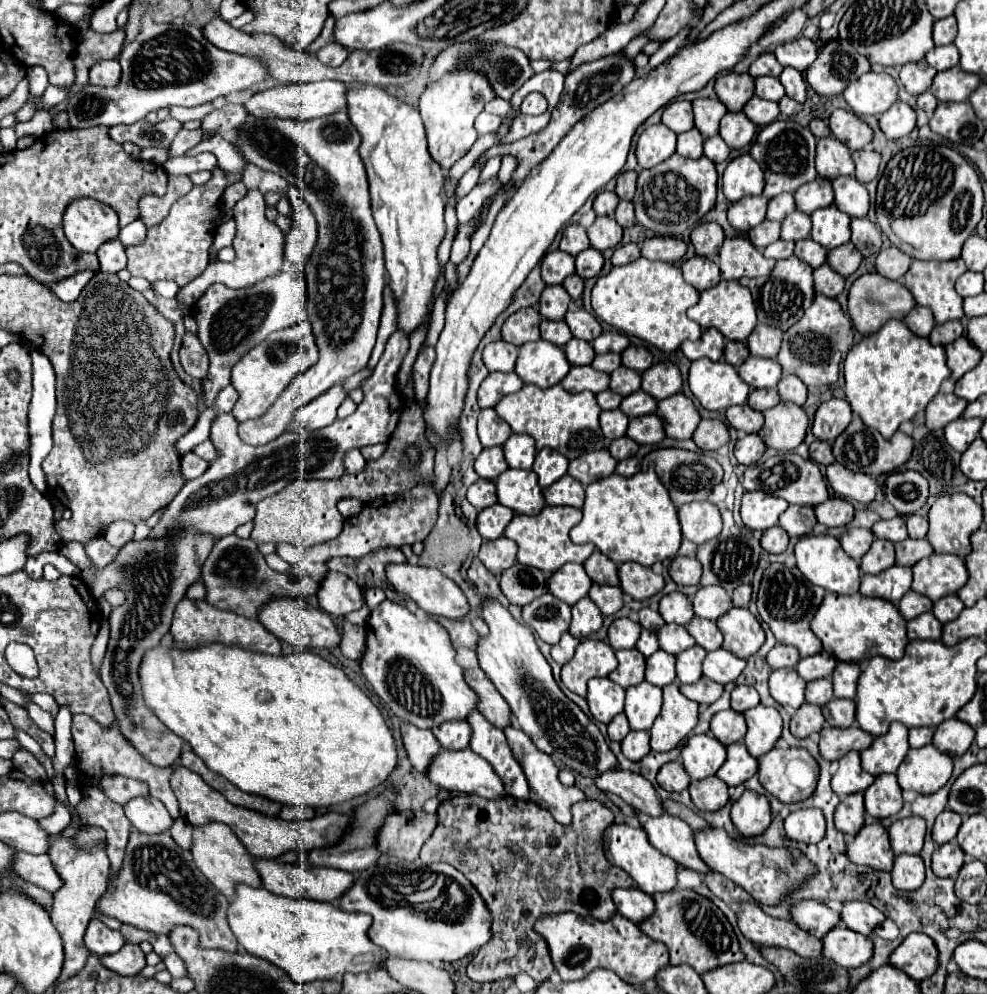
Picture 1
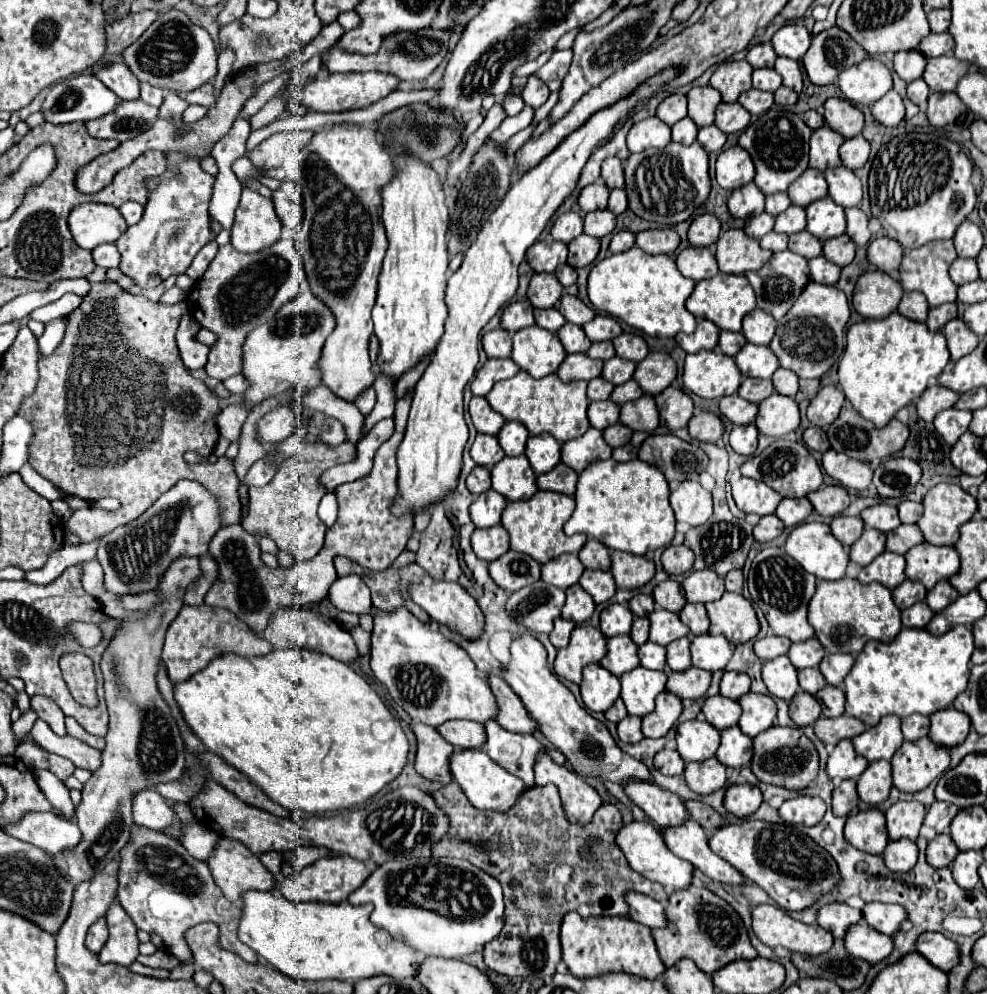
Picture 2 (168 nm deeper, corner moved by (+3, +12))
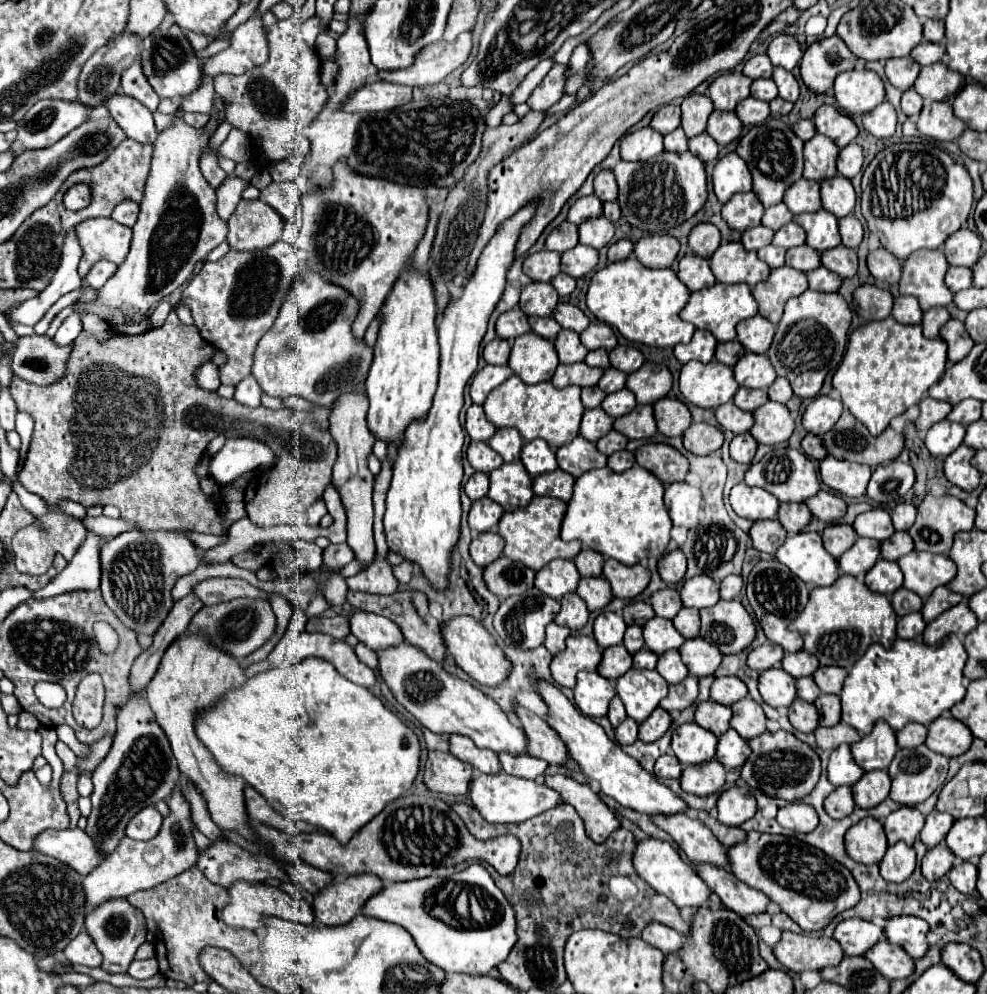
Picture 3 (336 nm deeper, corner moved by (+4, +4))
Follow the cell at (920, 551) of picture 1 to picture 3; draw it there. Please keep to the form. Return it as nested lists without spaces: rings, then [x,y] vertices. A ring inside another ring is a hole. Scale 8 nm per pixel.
[[[895,531],[891,535],[891,539],[881,543],[881,557],[887,561],[897,561],[899,557],[907,555],[909,551],[913,551],[913,539],[909,533],[905,531]]]

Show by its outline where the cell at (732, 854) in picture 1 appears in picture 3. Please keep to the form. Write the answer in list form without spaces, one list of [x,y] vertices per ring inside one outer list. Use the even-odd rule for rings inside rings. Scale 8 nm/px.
[[[749,831],[743,843],[727,849],[727,859],[737,879],[769,895],[803,931],[823,929],[835,915],[859,901],[859,887],[849,869],[799,837]]]

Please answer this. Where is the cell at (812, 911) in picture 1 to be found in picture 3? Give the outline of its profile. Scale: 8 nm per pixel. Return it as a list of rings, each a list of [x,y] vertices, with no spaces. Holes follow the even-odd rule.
[[[859,917],[843,919],[833,933],[833,939],[841,945],[845,955],[863,955],[871,945],[883,937],[883,929],[863,921]]]

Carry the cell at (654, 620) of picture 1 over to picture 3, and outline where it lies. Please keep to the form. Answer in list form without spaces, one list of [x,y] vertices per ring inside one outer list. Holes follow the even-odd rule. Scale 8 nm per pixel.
[[[631,601],[625,609],[623,609],[623,619],[627,625],[641,625],[645,621],[649,621],[651,617],[655,617],[655,611],[649,603],[645,601]]]

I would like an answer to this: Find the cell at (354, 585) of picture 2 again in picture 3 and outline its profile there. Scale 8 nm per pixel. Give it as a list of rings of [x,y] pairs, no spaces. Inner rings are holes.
[[[357,609],[349,615],[349,627],[351,627],[351,633],[373,651],[379,651],[403,641],[399,627],[391,619],[381,617],[377,613]]]

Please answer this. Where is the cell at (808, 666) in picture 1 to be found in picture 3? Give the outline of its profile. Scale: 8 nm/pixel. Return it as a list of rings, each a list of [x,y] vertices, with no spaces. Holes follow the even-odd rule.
[[[797,651],[797,653],[787,653],[781,661],[781,667],[797,679],[797,677],[813,675],[813,671],[817,671],[819,663],[817,663],[815,655],[807,653],[807,651]]]

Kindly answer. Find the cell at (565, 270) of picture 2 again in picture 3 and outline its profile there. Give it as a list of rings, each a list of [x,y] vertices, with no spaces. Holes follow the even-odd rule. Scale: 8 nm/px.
[[[559,273],[559,275],[551,281],[551,285],[557,289],[557,293],[559,293],[561,297],[567,297],[567,295],[575,289],[575,279],[569,277],[569,275],[565,275],[565,273]]]

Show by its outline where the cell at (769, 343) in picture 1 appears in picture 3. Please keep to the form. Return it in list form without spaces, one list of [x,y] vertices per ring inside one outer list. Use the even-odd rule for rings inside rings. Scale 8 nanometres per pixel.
[[[755,315],[737,325],[737,339],[751,353],[765,353],[773,341],[775,327],[765,317]]]

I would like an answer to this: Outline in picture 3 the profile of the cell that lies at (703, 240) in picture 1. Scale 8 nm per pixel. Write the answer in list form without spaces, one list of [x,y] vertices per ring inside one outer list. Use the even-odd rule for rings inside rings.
[[[699,223],[689,233],[689,249],[693,253],[697,253],[699,257],[709,259],[715,253],[715,249],[719,247],[719,239],[721,239],[721,235],[715,225]]]

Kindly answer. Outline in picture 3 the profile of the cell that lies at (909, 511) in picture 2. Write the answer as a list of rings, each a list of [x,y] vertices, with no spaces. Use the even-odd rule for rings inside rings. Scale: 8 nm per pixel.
[[[899,503],[893,511],[891,511],[891,519],[897,531],[909,531],[909,527],[913,525],[913,519],[917,515],[917,509],[911,503]]]

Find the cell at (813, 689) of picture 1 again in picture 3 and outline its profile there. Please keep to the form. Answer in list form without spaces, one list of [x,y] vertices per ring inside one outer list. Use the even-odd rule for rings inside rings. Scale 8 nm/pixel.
[[[799,677],[795,681],[795,685],[797,685],[797,697],[801,697],[803,701],[809,701],[809,703],[813,703],[821,693],[821,689],[817,687],[817,683],[813,683],[811,677]]]

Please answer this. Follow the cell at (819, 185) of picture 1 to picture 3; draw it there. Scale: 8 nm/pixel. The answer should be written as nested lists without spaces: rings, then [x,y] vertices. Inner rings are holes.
[[[799,179],[797,183],[793,183],[793,185],[785,191],[783,201],[787,203],[787,207],[789,207],[789,211],[791,211],[793,215],[817,211],[817,209],[821,209],[819,183],[817,183],[817,181]]]

